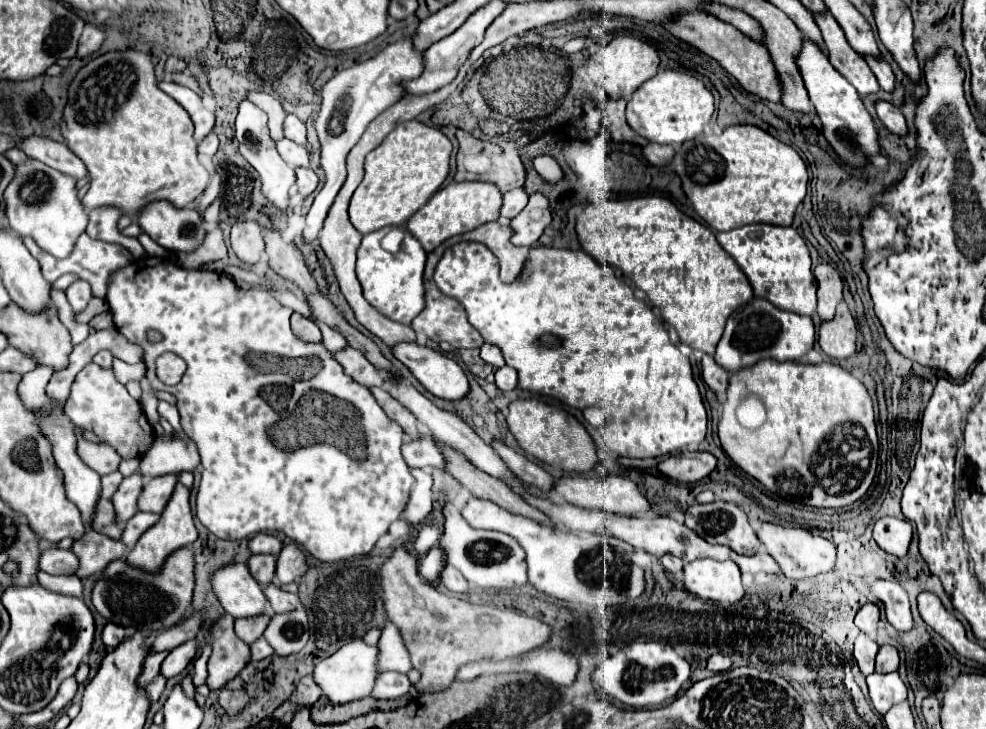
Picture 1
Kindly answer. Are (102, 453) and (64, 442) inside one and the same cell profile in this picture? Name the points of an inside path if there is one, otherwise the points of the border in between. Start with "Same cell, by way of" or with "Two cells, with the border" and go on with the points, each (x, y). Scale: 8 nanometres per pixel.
Two cells, with the border (75, 427), (78, 456), (86, 466), (89, 466), (101, 477)

